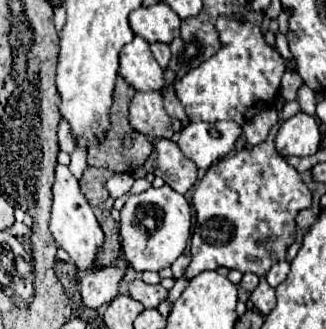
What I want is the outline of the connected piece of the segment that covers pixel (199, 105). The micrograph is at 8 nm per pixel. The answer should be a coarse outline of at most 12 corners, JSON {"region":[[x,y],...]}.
{"region":[[219,17],[221,49],[175,83],[189,121],[245,125],[287,71],[261,25]]}

